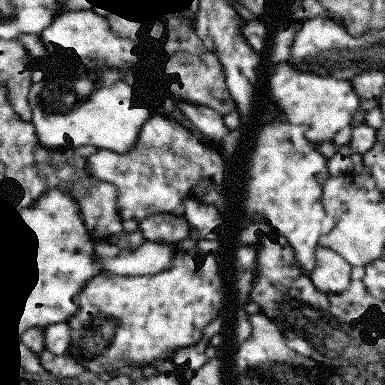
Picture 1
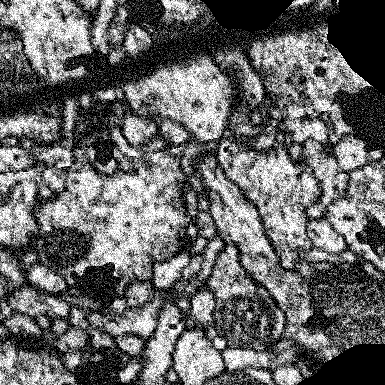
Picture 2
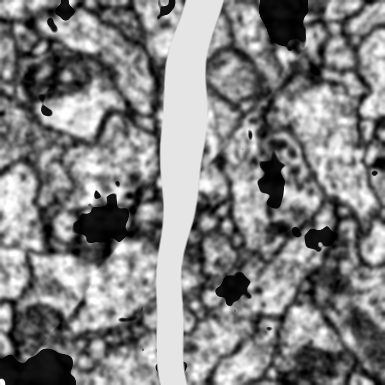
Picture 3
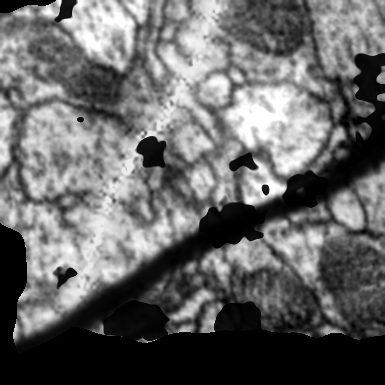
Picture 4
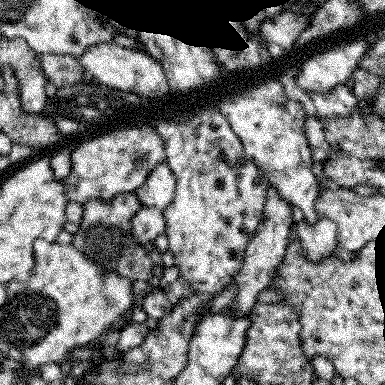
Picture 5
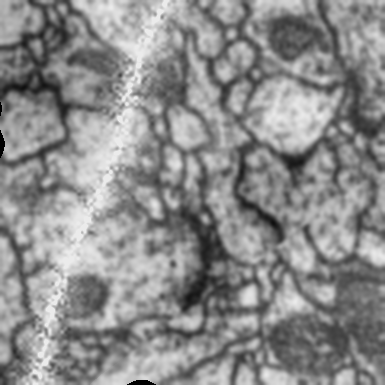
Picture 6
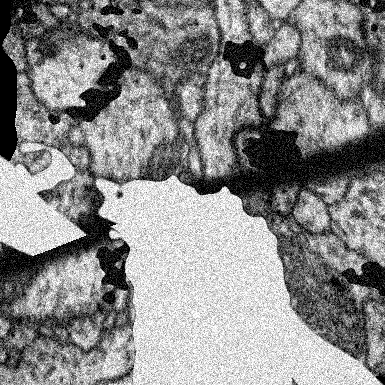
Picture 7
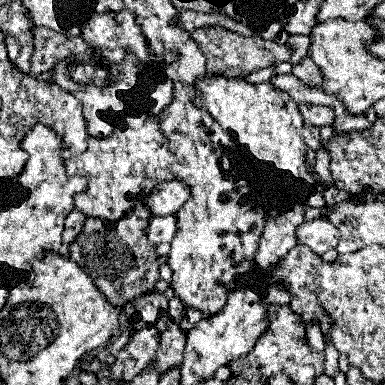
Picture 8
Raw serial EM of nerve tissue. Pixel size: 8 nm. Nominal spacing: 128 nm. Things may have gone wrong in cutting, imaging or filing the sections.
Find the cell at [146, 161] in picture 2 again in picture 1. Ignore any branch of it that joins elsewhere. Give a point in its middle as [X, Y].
[128, 322]

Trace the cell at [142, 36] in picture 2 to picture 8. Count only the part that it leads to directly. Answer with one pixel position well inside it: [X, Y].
[303, 16]

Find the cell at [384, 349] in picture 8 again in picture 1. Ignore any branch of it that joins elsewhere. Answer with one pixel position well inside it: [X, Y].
[341, 332]

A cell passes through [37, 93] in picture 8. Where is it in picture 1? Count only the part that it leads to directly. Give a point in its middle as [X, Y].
[30, 169]

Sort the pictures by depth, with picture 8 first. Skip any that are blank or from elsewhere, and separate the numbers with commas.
8, 5, 3, 1, 7, 6, 4, 2

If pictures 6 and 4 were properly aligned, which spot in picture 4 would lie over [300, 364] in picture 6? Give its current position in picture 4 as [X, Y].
[279, 326]

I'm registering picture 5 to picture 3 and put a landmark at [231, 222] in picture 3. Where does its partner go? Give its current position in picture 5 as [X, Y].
[173, 232]

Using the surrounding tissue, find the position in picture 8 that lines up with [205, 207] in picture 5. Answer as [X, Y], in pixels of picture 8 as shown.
[208, 220]

